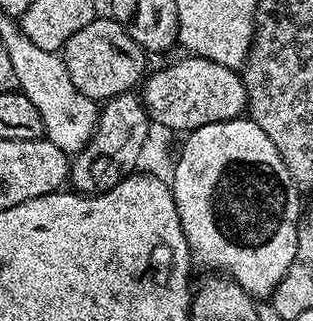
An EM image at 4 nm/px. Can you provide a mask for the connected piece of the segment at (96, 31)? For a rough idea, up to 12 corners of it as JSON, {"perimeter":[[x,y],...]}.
{"perimeter":[[114,17],[61,48],[73,85],[96,101],[128,94],[148,52]]}

